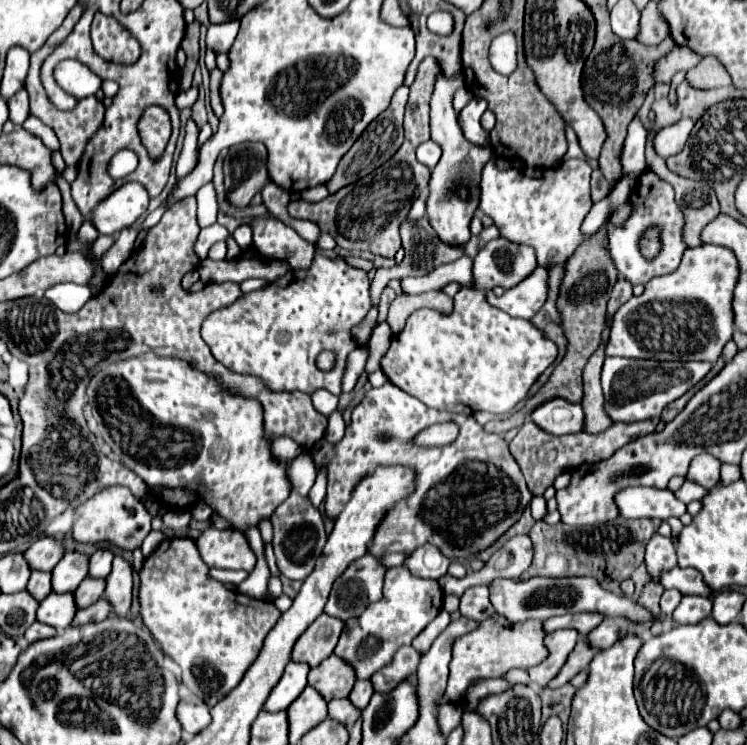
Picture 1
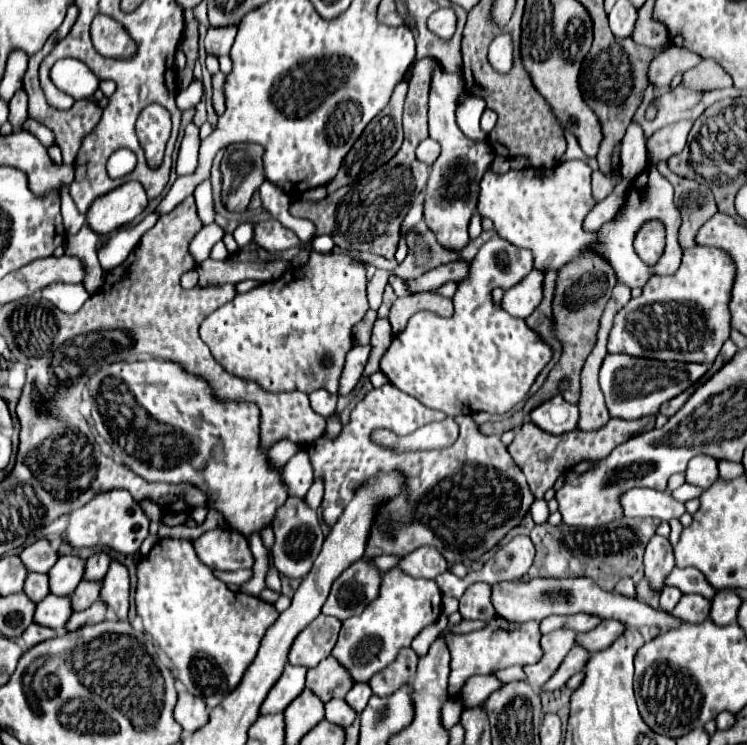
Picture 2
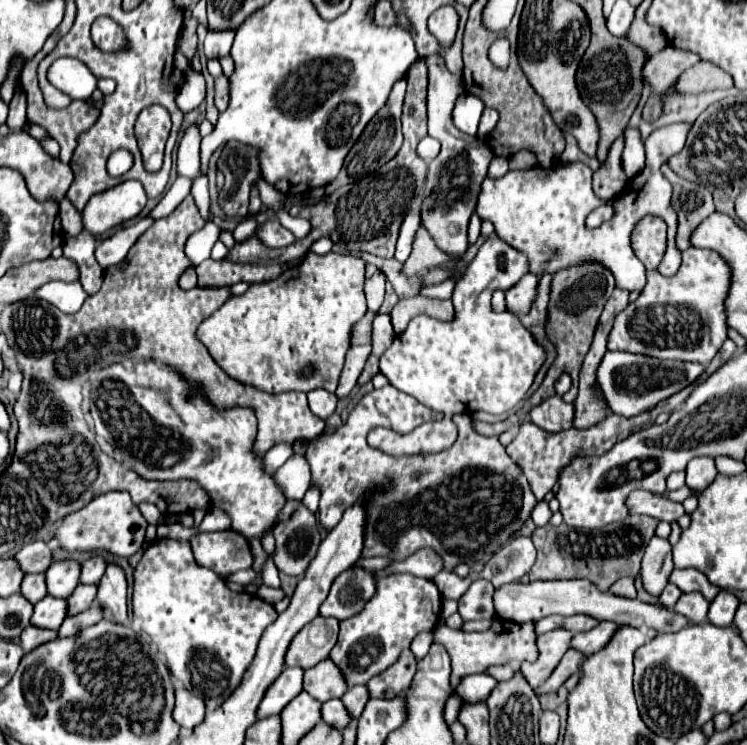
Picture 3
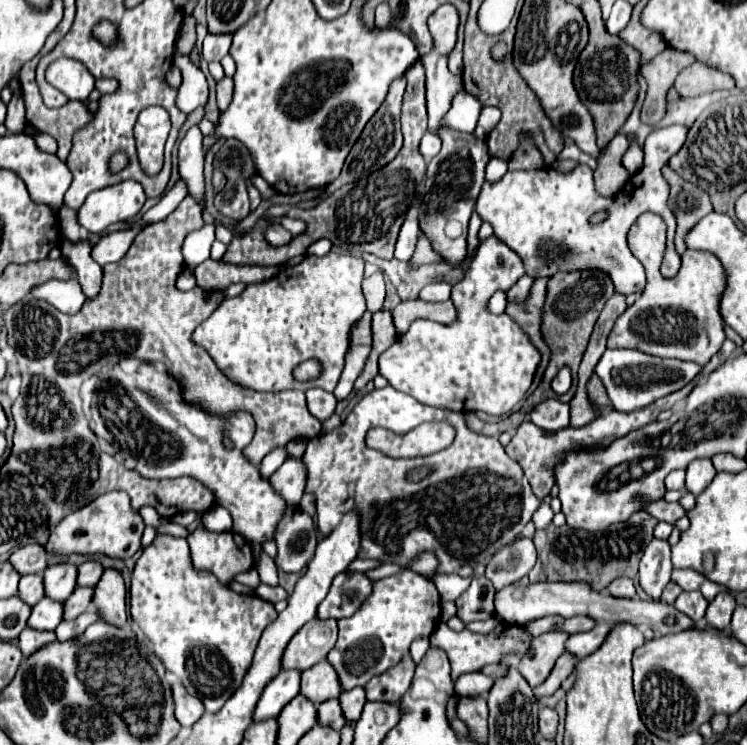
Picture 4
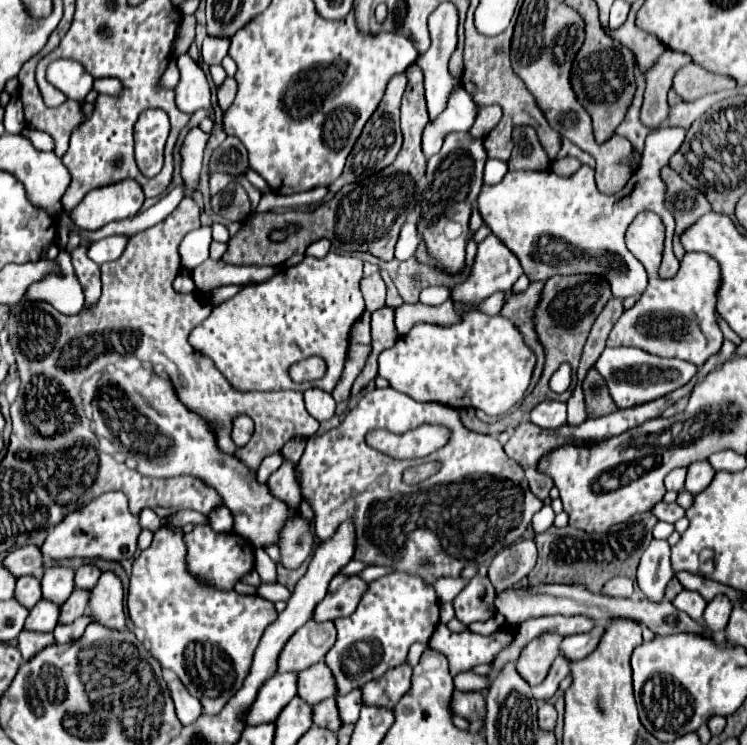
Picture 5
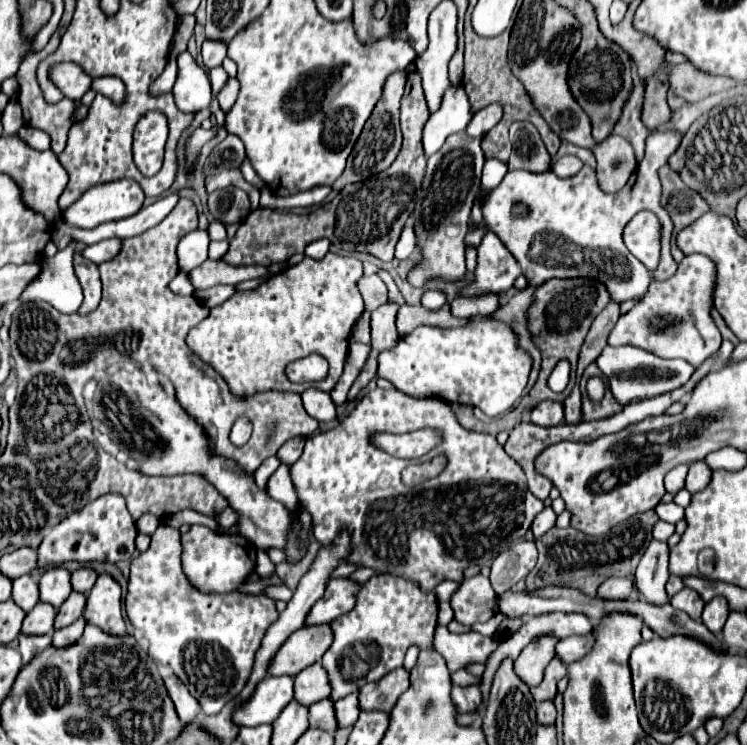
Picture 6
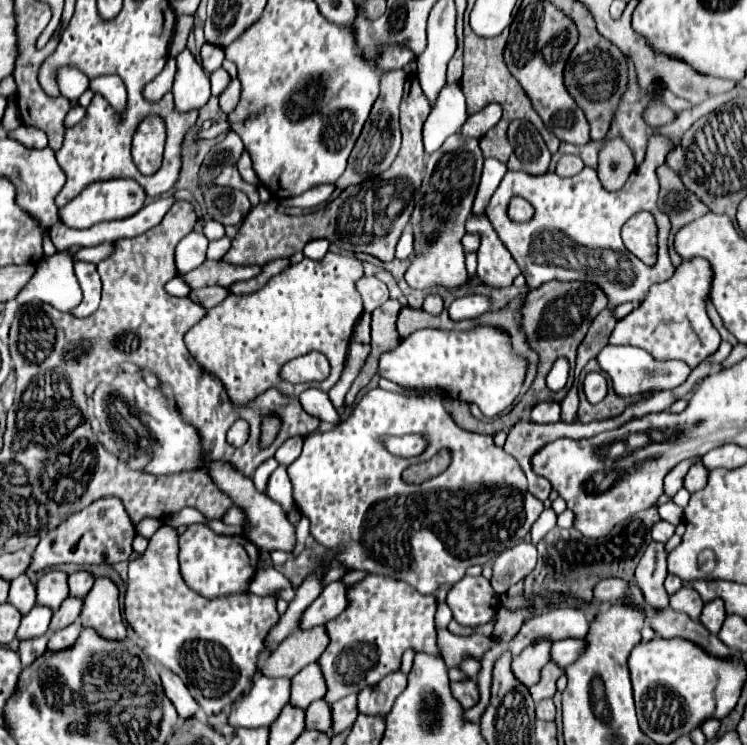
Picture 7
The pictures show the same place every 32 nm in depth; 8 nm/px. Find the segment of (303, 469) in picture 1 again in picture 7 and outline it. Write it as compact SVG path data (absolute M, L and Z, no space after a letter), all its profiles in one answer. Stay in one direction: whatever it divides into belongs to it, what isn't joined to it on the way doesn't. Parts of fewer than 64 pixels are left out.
M278 466L276 472L270 476L268 480L268 488L266 488L266 494L278 502L282 506L284 512L290 512L294 510L294 504L292 504L292 486L290 486L290 480L288 480L288 474L286 474L286 468L284 466Z

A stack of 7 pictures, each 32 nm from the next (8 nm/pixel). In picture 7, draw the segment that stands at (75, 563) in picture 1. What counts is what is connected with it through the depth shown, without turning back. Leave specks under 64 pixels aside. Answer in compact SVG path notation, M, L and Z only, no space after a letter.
M52 570L40 576L36 582L36 604L38 606L48 606L52 612L60 608L62 600L68 598L68 576L64 572Z

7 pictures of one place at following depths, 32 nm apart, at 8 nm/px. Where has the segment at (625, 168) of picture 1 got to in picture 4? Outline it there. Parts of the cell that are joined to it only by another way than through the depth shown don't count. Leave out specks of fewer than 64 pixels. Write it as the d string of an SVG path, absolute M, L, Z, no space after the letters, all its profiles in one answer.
M630 142L630 148L626 152L626 156L623 157L622 163L628 170L630 176L633 176L640 170L643 165L643 148L640 148L636 142Z

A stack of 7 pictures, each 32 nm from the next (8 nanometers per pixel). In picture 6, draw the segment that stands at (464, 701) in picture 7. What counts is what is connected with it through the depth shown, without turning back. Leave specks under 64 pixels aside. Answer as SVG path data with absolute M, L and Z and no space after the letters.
M454 684L452 686L452 700L456 700L456 708L460 708L460 714L462 714L462 712L476 710L482 704L482 694L480 694L480 688L474 684L472 686Z

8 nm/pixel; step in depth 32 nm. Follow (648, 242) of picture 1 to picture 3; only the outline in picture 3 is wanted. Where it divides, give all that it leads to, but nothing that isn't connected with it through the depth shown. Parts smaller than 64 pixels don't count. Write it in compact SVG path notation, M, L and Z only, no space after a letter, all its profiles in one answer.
M644 216L632 230L632 250L646 267L648 282L640 296L622 310L608 336L608 350L628 350L654 358L692 360L708 366L726 340L724 296L730 284L730 272L724 260L712 250L688 248L682 254L682 266L676 276L666 278L658 272L665 251L667 226L658 216Z

